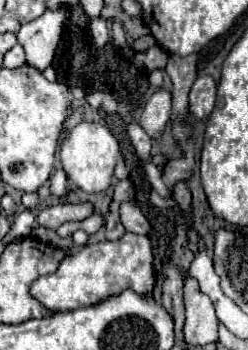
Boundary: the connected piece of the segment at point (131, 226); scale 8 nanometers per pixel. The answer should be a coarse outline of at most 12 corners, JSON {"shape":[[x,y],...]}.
{"shape":[[132,201],[120,205],[126,231],[148,233],[146,217]]}

